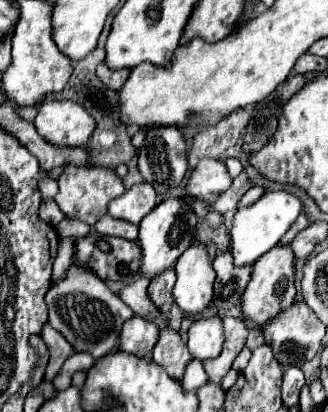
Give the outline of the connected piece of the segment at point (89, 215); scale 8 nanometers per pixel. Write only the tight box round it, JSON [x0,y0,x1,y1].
[56,164,126,226]

